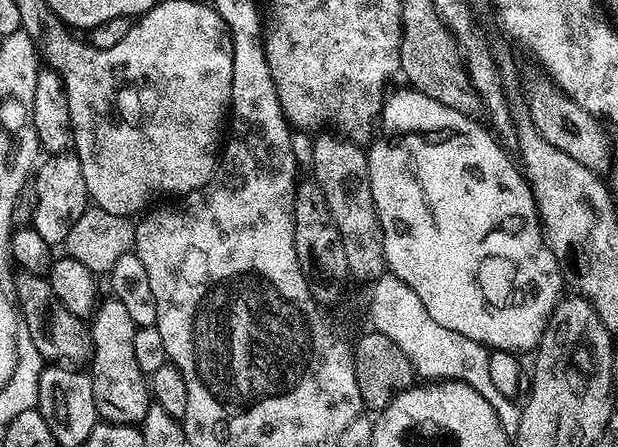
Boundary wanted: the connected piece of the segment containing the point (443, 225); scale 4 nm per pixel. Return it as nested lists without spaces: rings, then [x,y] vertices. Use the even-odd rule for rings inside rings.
[[[402,86],[402,91],[390,90],[385,96],[379,116],[380,126],[385,127],[437,127],[437,139],[428,139],[425,135],[401,135],[398,139],[381,139],[372,148],[368,148],[369,176],[371,177],[371,197],[375,201],[375,213],[379,217],[379,225],[383,229],[383,249],[385,250],[385,266],[399,281],[403,281],[411,289],[415,289],[415,297],[423,301],[423,309],[431,313],[431,321],[439,321],[443,329],[451,329],[455,333],[463,333],[463,337],[471,337],[471,341],[483,343],[493,351],[510,353],[532,352],[549,324],[555,305],[563,297],[563,267],[556,259],[555,253],[546,242],[542,220],[538,214],[537,200],[534,198],[530,182],[516,162],[509,160],[509,155],[500,147],[502,144],[495,138],[488,126],[480,127],[470,116],[454,107],[443,105],[412,87]]]

